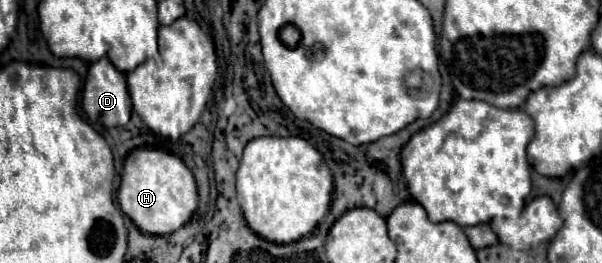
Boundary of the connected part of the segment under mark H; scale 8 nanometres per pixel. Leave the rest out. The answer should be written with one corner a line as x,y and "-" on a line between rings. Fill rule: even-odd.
134,149
124,163
118,189
120,209
146,235
170,235
184,227
198,207
196,181
184,161
160,149

